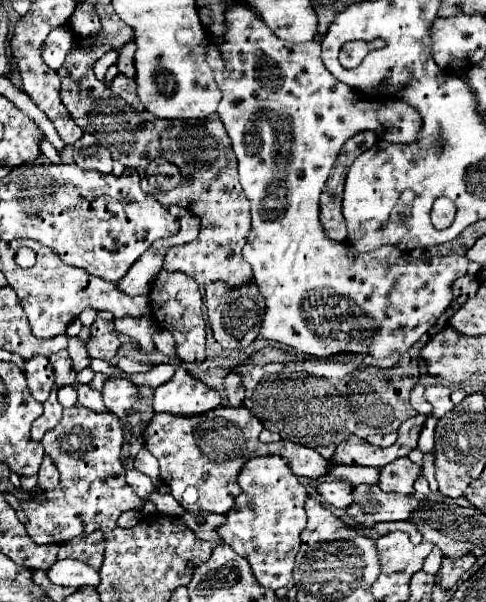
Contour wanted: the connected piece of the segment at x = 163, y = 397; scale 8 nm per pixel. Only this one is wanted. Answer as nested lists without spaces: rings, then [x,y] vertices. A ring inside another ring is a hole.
[[[177,366],[175,376],[169,382],[155,388],[153,408],[155,408],[155,412],[169,412],[169,414],[175,414],[175,416],[205,414],[207,410],[215,410],[215,390],[209,388],[207,384],[203,384],[201,380],[197,380],[187,368]]]

